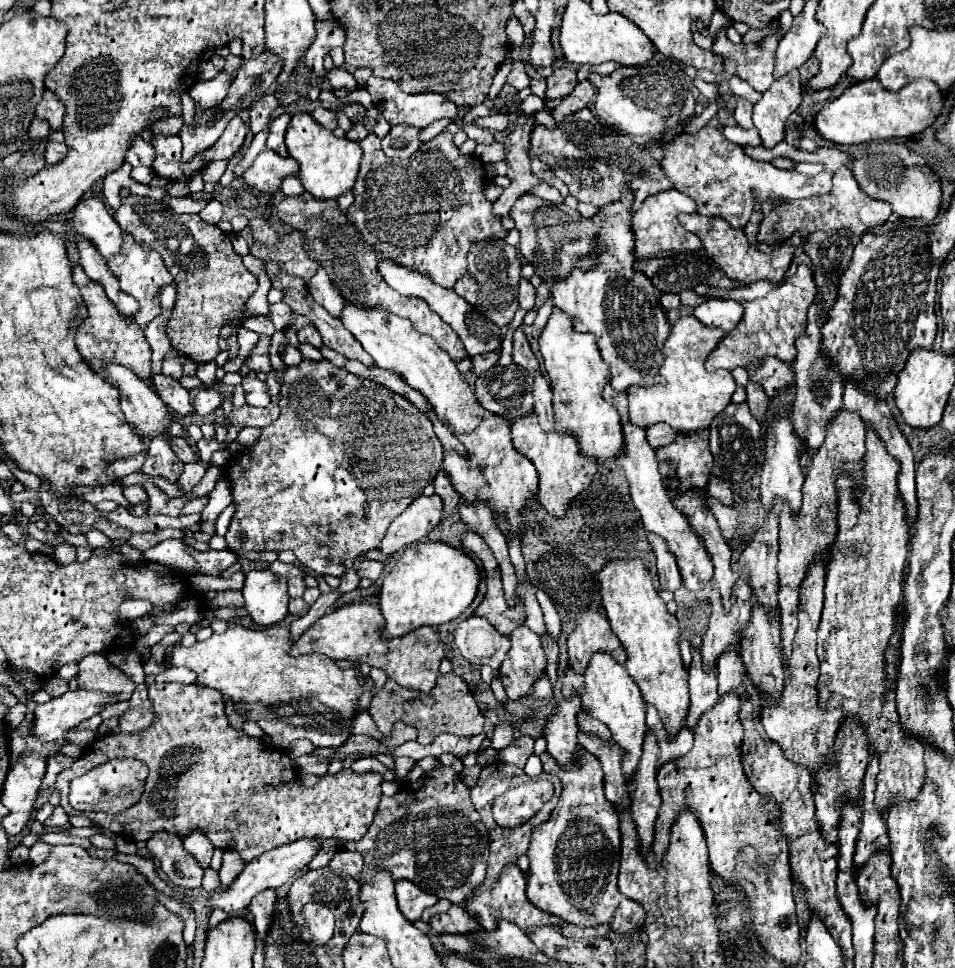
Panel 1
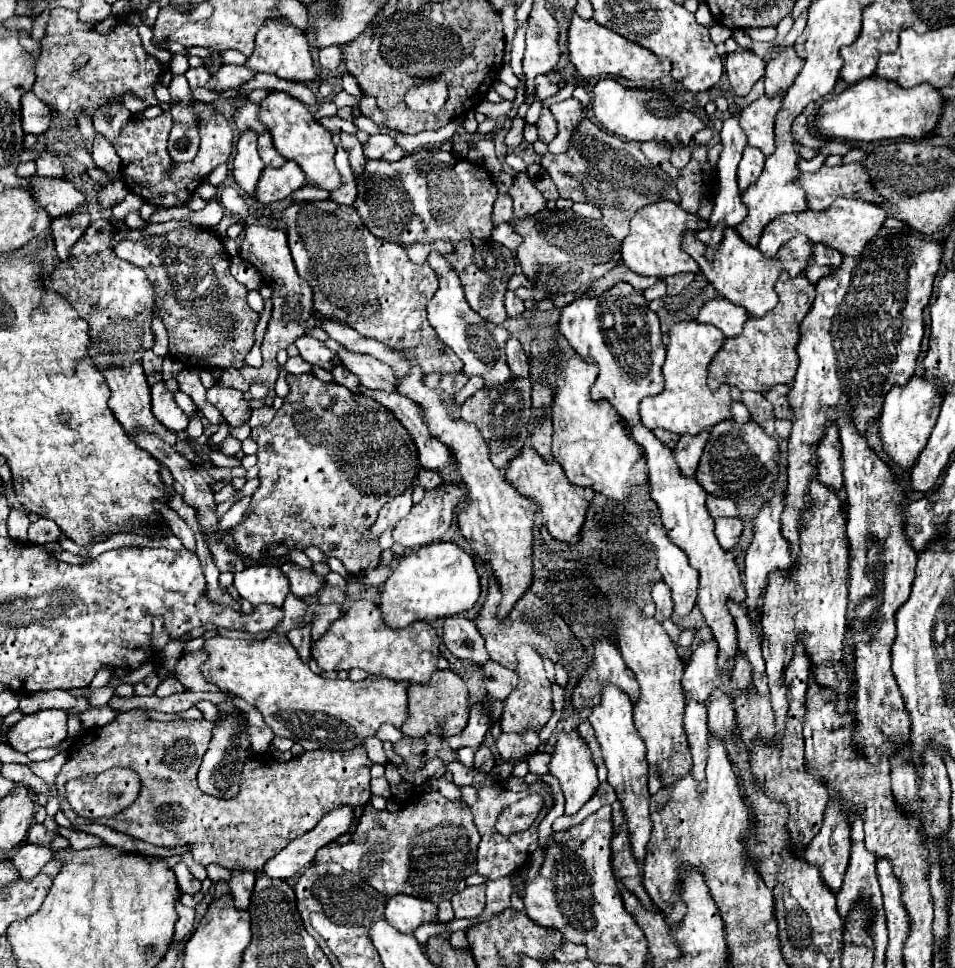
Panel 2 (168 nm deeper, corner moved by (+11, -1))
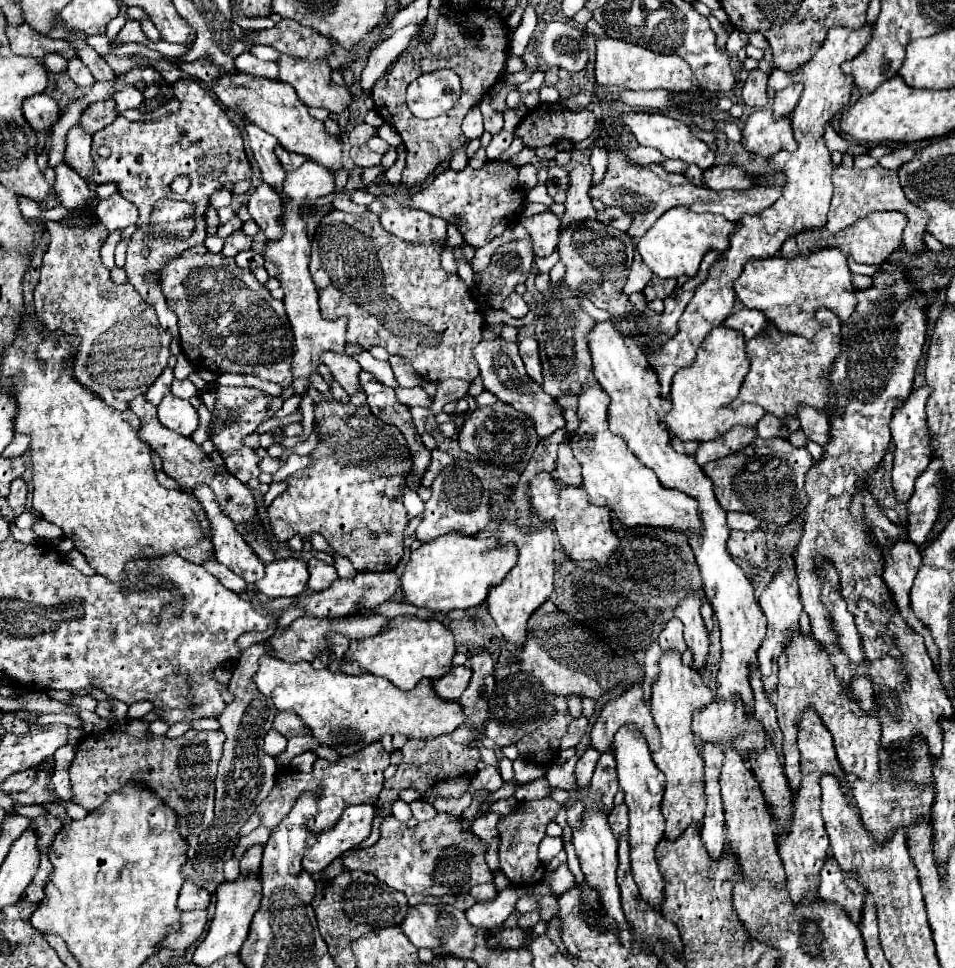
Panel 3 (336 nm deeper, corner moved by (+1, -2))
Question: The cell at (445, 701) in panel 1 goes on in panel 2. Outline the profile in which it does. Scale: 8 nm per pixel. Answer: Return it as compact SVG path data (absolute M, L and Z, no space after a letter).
M436 670L428 684L408 686L408 718L402 724L402 732L412 738L422 738L426 734L454 736L466 728L468 716L470 708L468 708L468 690L464 680L450 670Z

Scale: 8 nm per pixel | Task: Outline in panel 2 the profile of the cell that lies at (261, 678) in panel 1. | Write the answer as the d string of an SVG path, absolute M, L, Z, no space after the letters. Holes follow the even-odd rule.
M270 632L264 640L230 640L216 634L204 642L202 650L208 654L200 666L206 682L256 706L276 736L292 738L306 750L352 750L382 724L400 728L406 720L408 682L378 676L362 682L348 678L328 680L314 674L310 666L298 658L284 634ZM312 724L326 724L326 730Z

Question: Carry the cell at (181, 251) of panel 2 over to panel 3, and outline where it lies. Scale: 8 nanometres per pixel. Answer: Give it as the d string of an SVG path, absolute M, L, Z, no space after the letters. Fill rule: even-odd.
M196 245L164 267L162 293L170 309L178 315L182 351L188 355L194 369L206 369L218 375L250 373L284 387L292 385L290 357L294 355L294 335L290 323L286 325L284 303L276 301L270 291L258 283L250 271L238 267L234 259L222 253L212 255L205 245ZM230 309L234 315L234 333L238 333L238 337L232 337L232 329L218 329L218 321L224 321L224 327L230 325L226 323Z

